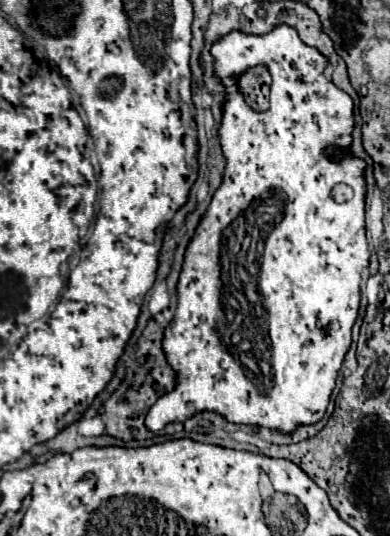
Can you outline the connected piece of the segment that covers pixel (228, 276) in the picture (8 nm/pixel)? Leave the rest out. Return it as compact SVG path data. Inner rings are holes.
M278 25L270 33L264 33L264 35L248 35L242 31L230 31L222 35L216 43L212 43L210 55L214 59L214 75L220 79L224 93L226 93L220 129L218 129L222 153L226 159L224 179L222 179L222 185L214 191L212 201L206 213L202 215L192 241L186 247L182 271L180 271L178 285L176 285L176 293L178 293L176 315L174 315L174 321L164 329L162 349L164 349L168 365L176 371L176 387L172 393L166 393L166 397L160 397L150 407L150 413L146 413L146 429L160 431L168 423L186 421L202 411L214 411L230 423L258 425L258 427L266 427L266 429L280 431L280 433L292 433L300 425L318 423L326 413L332 389L336 387L336 375L352 343L352 325L358 317L358 307L360 307L362 269L366 269L370 263L368 241L364 235L364 207L362 207L364 197L366 197L366 179L364 179L366 163L360 157L354 157L354 153L350 153L352 129L354 129L354 101L348 93L340 91L324 75L324 69L328 67L328 57L324 57L316 47L306 45L298 37L298 31L290 25ZM254 65L264 65L268 73L272 75L270 107L268 111L262 111L262 113L250 109L242 93L238 93L238 77ZM328 147L334 147L332 159L326 155ZM338 183L346 183L354 189L354 197L350 201L336 203L330 197L332 187Z

